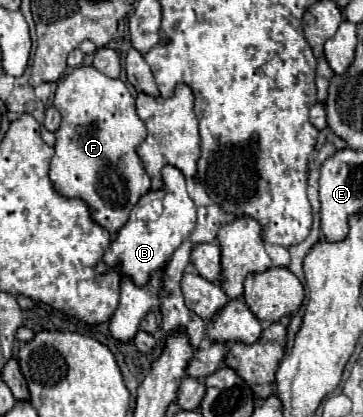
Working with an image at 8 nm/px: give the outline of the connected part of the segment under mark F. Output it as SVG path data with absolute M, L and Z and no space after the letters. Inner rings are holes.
M78 66L58 82L54 106L62 114L62 126L56 130L56 154L50 164L50 180L58 194L66 198L80 198L88 204L94 222L106 228L112 236L128 222L136 202L150 190L150 176L146 174L136 146L146 138L146 126L134 108L134 96L122 80L114 80L98 72L94 66Z

